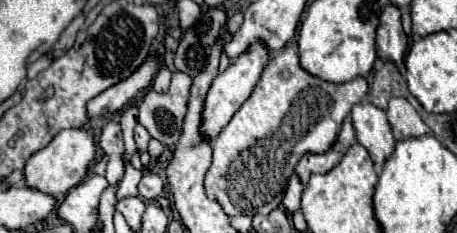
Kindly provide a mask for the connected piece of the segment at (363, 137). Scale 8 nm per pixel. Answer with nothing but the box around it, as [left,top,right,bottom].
[351,103,395,165]

